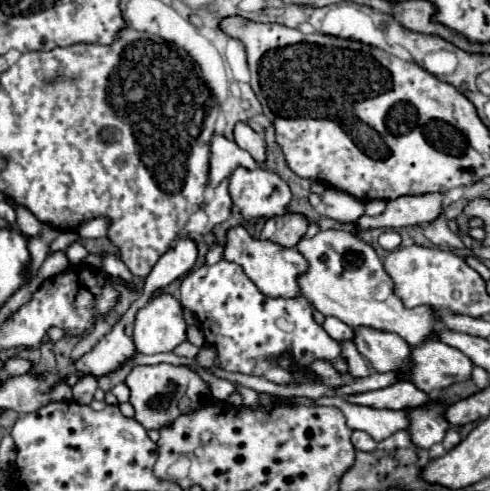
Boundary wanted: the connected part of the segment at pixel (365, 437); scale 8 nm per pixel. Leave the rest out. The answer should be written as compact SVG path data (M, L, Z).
M352 431L352 445L358 451L374 451L376 449L376 441L364 431Z

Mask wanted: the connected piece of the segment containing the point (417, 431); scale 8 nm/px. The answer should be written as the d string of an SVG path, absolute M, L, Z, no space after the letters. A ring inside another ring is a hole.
M428 401L420 407L406 409L410 421L406 431L416 447L430 449L444 439L444 433L452 427L446 419L446 409L448 405L442 401Z

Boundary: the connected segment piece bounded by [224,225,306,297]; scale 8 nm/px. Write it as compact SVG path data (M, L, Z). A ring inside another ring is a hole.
M236 225L226 231L224 259L240 265L244 269L244 273L254 281L254 285L268 297L296 297L296 295L300 295L298 283L294 281L294 277L298 273L302 273L302 269L306 269L306 261L302 261L302 257L298 257L296 249L282 247L274 241L256 239L246 231L246 227Z

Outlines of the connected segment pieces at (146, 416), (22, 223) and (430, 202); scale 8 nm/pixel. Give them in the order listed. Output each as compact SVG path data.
M168 363L136 365L126 377L126 385L130 387L130 403L136 409L134 419L146 429L162 429L164 425L170 425L178 415L198 409L200 401L210 397L208 385L192 369Z
M16 205L16 217L18 217L18 219L16 219L16 225L18 225L18 229L20 229L24 235L36 237L36 235L40 233L42 223L32 215L30 209Z
M438 193L424 195L400 195L386 201L386 209L378 217L360 217L356 223L360 229L388 227L398 229L414 223L428 223L442 213L442 197Z

